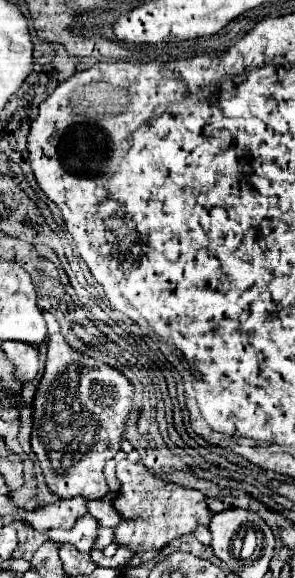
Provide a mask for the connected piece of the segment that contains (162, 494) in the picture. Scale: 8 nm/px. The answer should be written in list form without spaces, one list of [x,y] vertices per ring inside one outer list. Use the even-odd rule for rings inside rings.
[[[128,460],[118,462],[116,476],[120,480],[120,490],[112,506],[122,518],[122,522],[114,528],[116,546],[124,546],[134,554],[146,550],[160,550],[168,544],[168,540],[190,535],[198,526],[208,526],[210,510],[202,492],[158,480],[142,464],[132,464]]]

